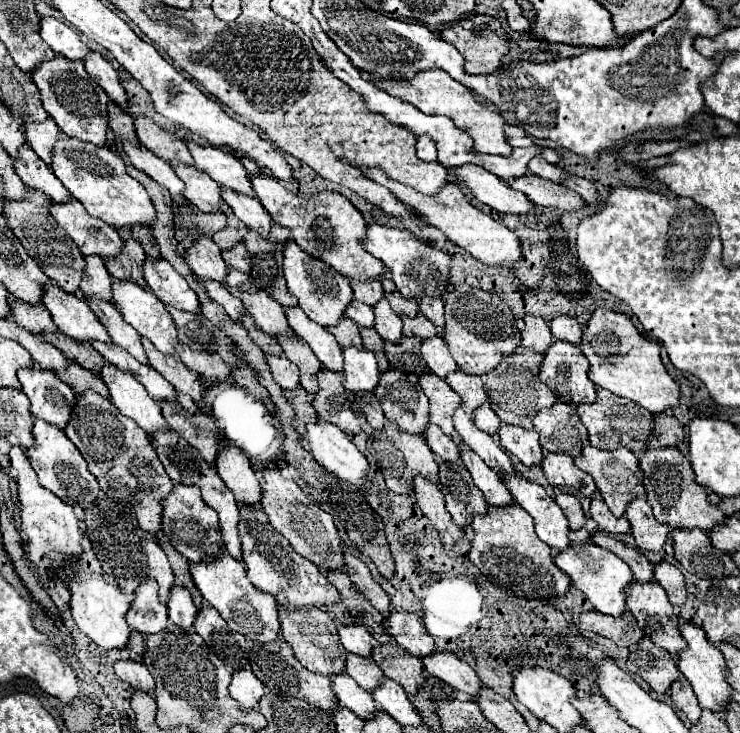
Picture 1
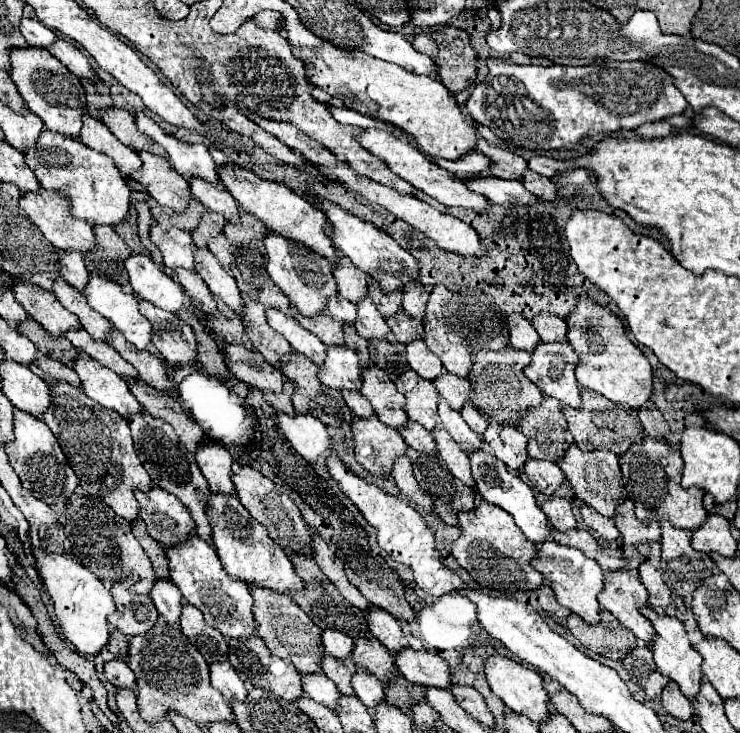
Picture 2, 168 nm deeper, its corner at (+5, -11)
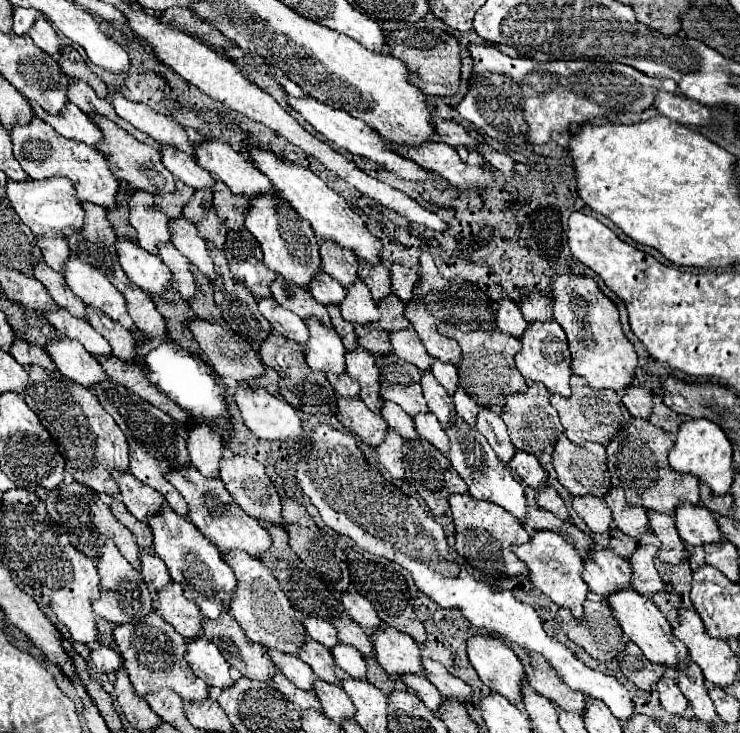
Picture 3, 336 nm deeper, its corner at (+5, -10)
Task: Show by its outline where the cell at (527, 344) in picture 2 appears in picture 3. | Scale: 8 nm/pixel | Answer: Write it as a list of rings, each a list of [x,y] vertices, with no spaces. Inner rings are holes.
[[[502,298],[502,302],[498,302],[498,314],[496,314],[496,326],[504,332],[510,334],[514,338],[522,338],[528,322],[522,318],[522,312],[518,308],[518,304],[510,298]]]

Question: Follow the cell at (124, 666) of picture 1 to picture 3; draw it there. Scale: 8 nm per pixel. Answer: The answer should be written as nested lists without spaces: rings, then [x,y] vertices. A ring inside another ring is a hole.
[[[102,646],[98,650],[92,650],[90,656],[92,656],[92,662],[94,662],[98,672],[108,674],[108,672],[118,672],[118,670],[124,668],[124,658],[112,648]]]

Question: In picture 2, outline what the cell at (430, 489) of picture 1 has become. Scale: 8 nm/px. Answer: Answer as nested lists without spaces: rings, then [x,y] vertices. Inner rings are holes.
[[[398,455],[398,459],[394,459],[394,467],[392,467],[392,479],[398,485],[400,493],[406,495],[414,505],[424,507],[424,509],[432,509],[432,499],[430,495],[426,495],[418,481],[412,475],[412,463],[408,459],[408,455]]]

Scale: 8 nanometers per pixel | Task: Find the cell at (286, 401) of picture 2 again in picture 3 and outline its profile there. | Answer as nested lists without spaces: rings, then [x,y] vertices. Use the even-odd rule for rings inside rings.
[[[266,368],[266,374],[262,376],[262,378],[258,378],[258,380],[254,380],[254,386],[260,386],[260,388],[266,388],[272,396],[276,396],[276,398],[282,398],[280,396],[280,392],[278,392],[278,372],[276,370],[272,370],[272,368]]]

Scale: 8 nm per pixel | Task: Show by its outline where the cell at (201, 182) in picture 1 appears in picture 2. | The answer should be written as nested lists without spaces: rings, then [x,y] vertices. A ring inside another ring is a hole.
[[[136,151],[142,159],[142,167],[134,171],[132,179],[142,183],[158,205],[174,211],[184,211],[192,197],[188,181],[178,175],[164,157],[156,157],[148,151]]]

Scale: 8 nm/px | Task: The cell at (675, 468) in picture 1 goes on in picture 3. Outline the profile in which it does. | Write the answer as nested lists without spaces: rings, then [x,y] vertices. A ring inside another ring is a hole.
[[[632,418],[628,426],[624,426],[606,448],[608,452],[608,470],[612,474],[612,484],[622,488],[630,506],[640,506],[646,510],[662,512],[668,516],[676,516],[676,508],[682,502],[700,504],[698,496],[698,478],[688,474],[678,474],[668,464],[668,452],[674,448],[674,440],[662,430],[656,428],[648,420]]]

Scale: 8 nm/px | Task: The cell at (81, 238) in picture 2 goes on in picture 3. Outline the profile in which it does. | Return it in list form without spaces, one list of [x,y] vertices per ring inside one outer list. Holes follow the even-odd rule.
[[[66,178],[50,180],[26,180],[26,182],[8,182],[6,194],[20,216],[20,220],[36,234],[48,238],[68,238],[74,232],[80,232],[84,226],[84,210],[76,198],[74,186]]]

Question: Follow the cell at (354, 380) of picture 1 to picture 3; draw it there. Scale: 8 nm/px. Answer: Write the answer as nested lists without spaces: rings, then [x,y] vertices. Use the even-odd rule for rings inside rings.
[[[318,320],[308,322],[310,342],[304,346],[306,364],[322,374],[340,376],[346,372],[346,348],[334,328],[322,326]]]

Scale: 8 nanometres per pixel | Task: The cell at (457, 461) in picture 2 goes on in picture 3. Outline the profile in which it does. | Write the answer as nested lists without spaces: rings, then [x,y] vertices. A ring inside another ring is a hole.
[[[418,414],[414,418],[414,424],[416,424],[416,432],[426,438],[430,444],[434,444],[442,454],[446,454],[450,450],[450,438],[448,434],[444,432],[442,424],[434,418],[434,414]]]

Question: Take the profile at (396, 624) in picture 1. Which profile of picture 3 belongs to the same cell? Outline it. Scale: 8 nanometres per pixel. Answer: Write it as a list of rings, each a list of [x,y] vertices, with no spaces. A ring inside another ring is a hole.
[[[354,590],[344,592],[342,594],[342,604],[344,604],[346,612],[350,614],[350,618],[354,622],[358,622],[368,634],[382,628],[382,620],[378,618],[378,612],[376,612],[374,604],[370,600],[366,600],[364,596],[360,596],[358,592],[354,592]]]

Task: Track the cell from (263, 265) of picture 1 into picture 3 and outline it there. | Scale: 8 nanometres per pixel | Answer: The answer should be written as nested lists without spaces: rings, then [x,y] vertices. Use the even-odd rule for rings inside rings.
[[[246,226],[242,230],[228,230],[224,254],[236,282],[248,286],[256,298],[272,296],[270,284],[276,280],[276,274],[272,270],[266,270],[262,262],[262,250]]]

